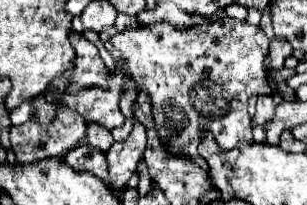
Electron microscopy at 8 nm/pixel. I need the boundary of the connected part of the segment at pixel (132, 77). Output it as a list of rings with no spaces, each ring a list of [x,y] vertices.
[[[230,17],[184,29],[158,23],[116,33],[110,41],[122,55],[116,65],[124,63],[128,65],[128,71],[116,69],[110,73],[106,89],[93,87],[82,89],[74,95],[58,95],[58,103],[50,105],[42,97],[36,99],[32,119],[40,127],[50,127],[56,119],[56,111],[68,105],[86,117],[86,123],[94,121],[114,129],[126,121],[118,103],[124,93],[124,83],[132,81],[136,87],[144,87],[150,93],[152,115],[162,145],[168,147],[172,155],[182,153],[182,157],[194,157],[198,167],[206,173],[210,167],[206,161],[202,161],[198,143],[208,131],[214,135],[220,149],[234,149],[238,143],[254,141],[252,123],[246,109],[248,99],[268,89],[266,67],[262,69],[262,59],[268,53],[268,37],[260,27],[242,21],[236,23],[236,19]]]

